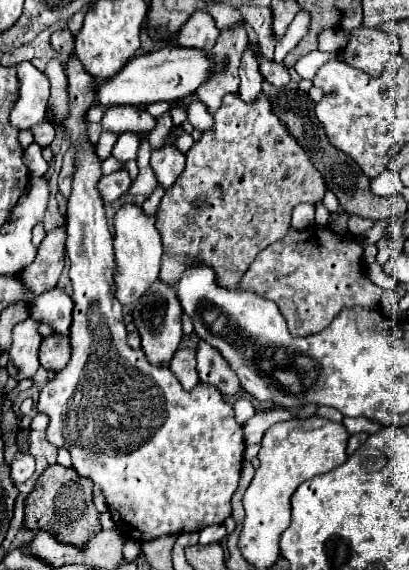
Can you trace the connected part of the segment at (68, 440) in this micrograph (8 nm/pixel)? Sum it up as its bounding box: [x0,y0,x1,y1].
[37,55,245,541]

